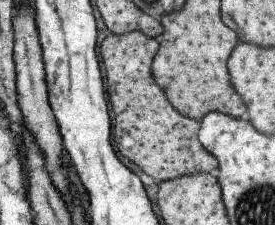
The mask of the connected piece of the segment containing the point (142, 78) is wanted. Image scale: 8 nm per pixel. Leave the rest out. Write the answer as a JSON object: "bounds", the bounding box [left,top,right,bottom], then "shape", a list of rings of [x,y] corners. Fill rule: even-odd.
{"bounds":[99,31,217,184],"shape":[[[139,31],[107,36],[99,44],[99,54],[105,66],[105,93],[113,110],[112,146],[159,184],[181,175],[208,173],[217,168],[217,161],[198,141],[199,122],[173,110],[153,80],[150,64],[157,40]]]}

